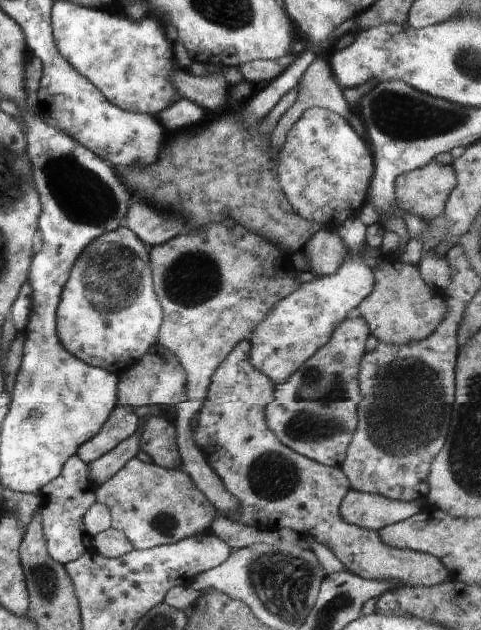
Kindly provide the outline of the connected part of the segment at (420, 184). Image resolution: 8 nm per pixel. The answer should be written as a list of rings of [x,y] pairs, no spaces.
[[[432,160],[420,169],[395,179],[396,203],[419,219],[443,215],[448,195],[455,189],[455,169]]]

